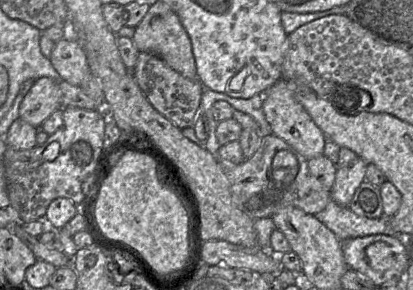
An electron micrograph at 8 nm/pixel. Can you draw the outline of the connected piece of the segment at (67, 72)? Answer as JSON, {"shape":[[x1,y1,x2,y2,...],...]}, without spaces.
{"shape":[[72,36,56,41,49,59,61,80,72,85,80,86,90,73,85,50]]}

